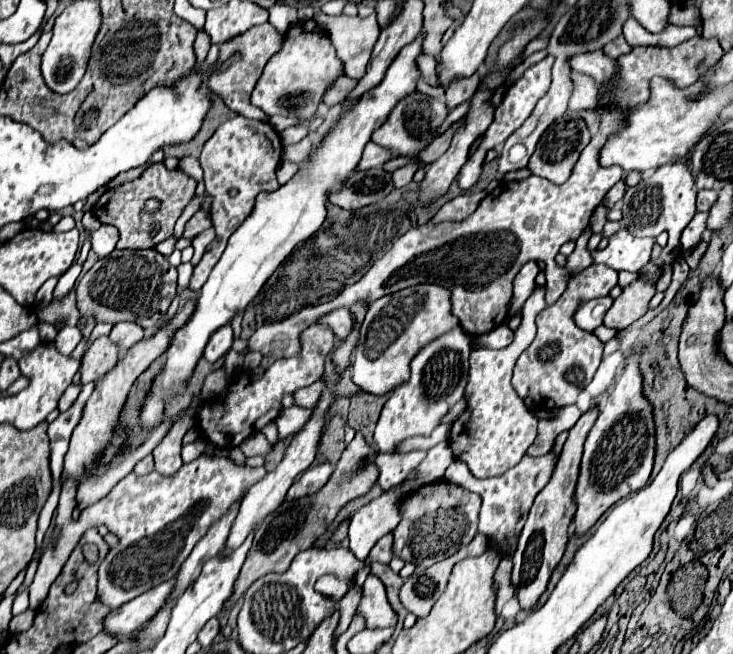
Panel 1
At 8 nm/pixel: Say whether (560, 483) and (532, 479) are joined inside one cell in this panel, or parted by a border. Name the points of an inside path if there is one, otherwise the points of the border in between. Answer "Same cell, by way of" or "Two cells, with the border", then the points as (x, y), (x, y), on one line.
Two cells, with the border (520, 533), (523, 530), (536, 496), (551, 480), (553, 471), (555, 471), (555, 467), (558, 465), (559, 457)

